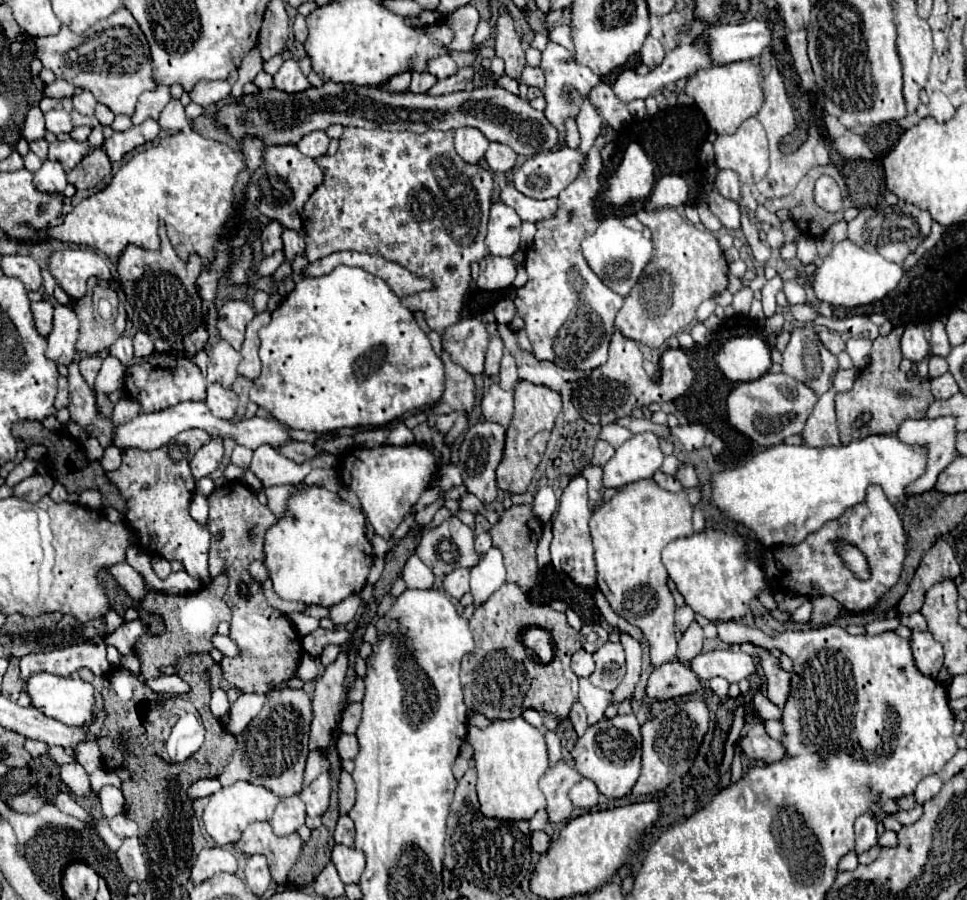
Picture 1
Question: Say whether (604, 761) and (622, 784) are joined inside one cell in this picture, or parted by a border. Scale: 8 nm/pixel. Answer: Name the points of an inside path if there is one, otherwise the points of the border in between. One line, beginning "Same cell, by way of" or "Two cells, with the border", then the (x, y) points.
Same cell, by way of (616, 773)

